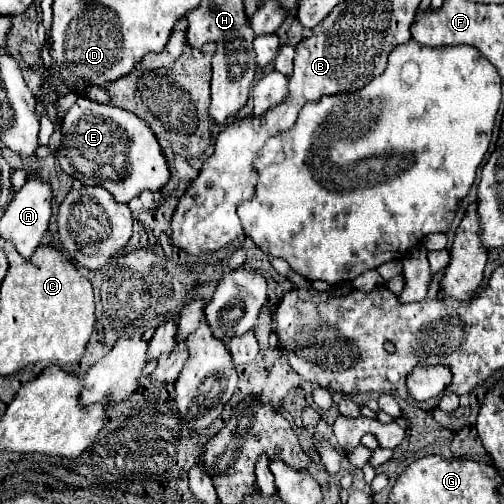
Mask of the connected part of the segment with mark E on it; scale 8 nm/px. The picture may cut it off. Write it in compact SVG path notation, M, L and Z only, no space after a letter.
M79 98L67 110L61 132L63 140L57 160L63 172L83 184L103 186L117 202L127 204L131 198L139 196L141 190L159 192L171 176L161 146L147 122L117 106Z

